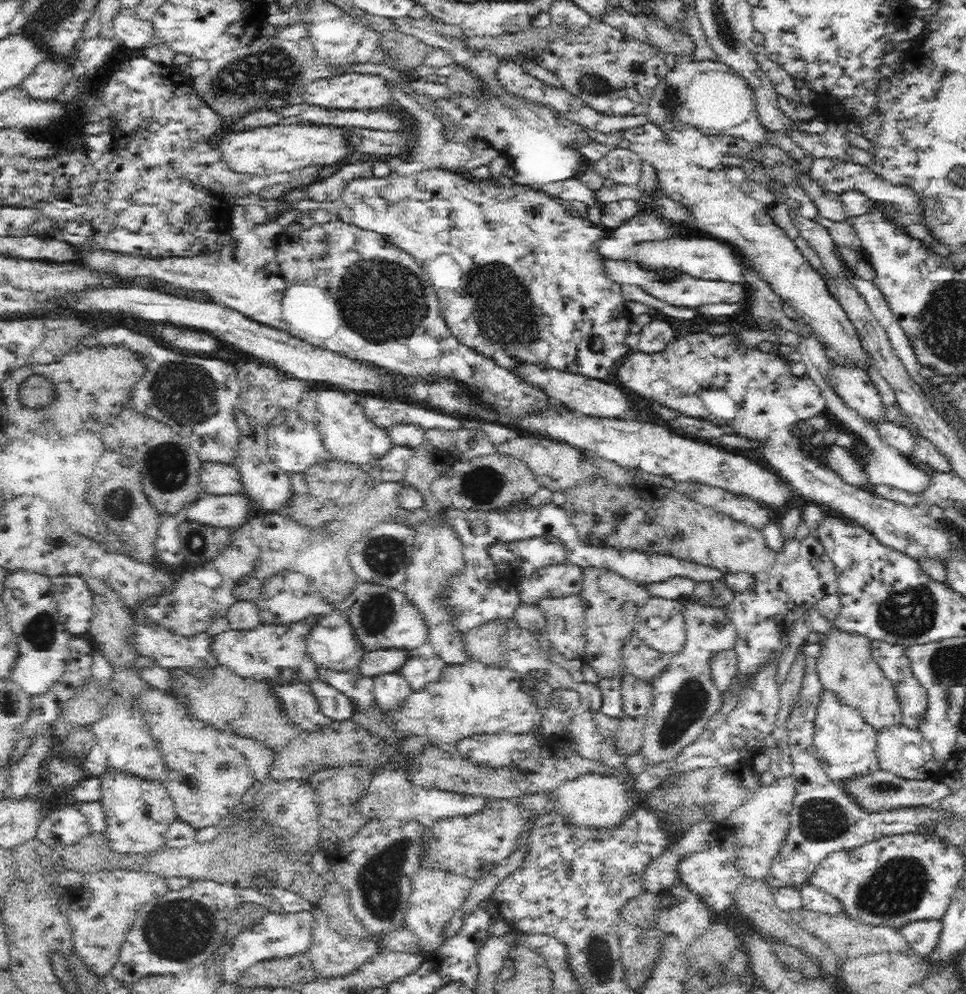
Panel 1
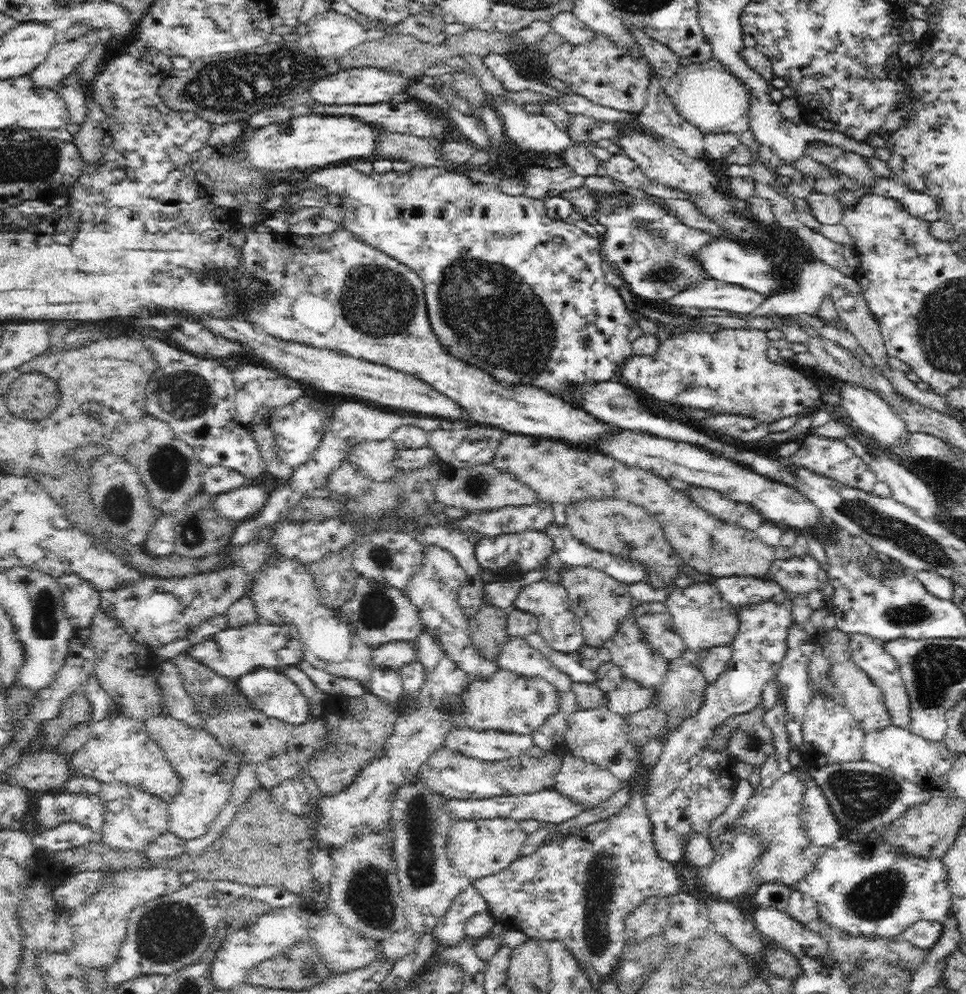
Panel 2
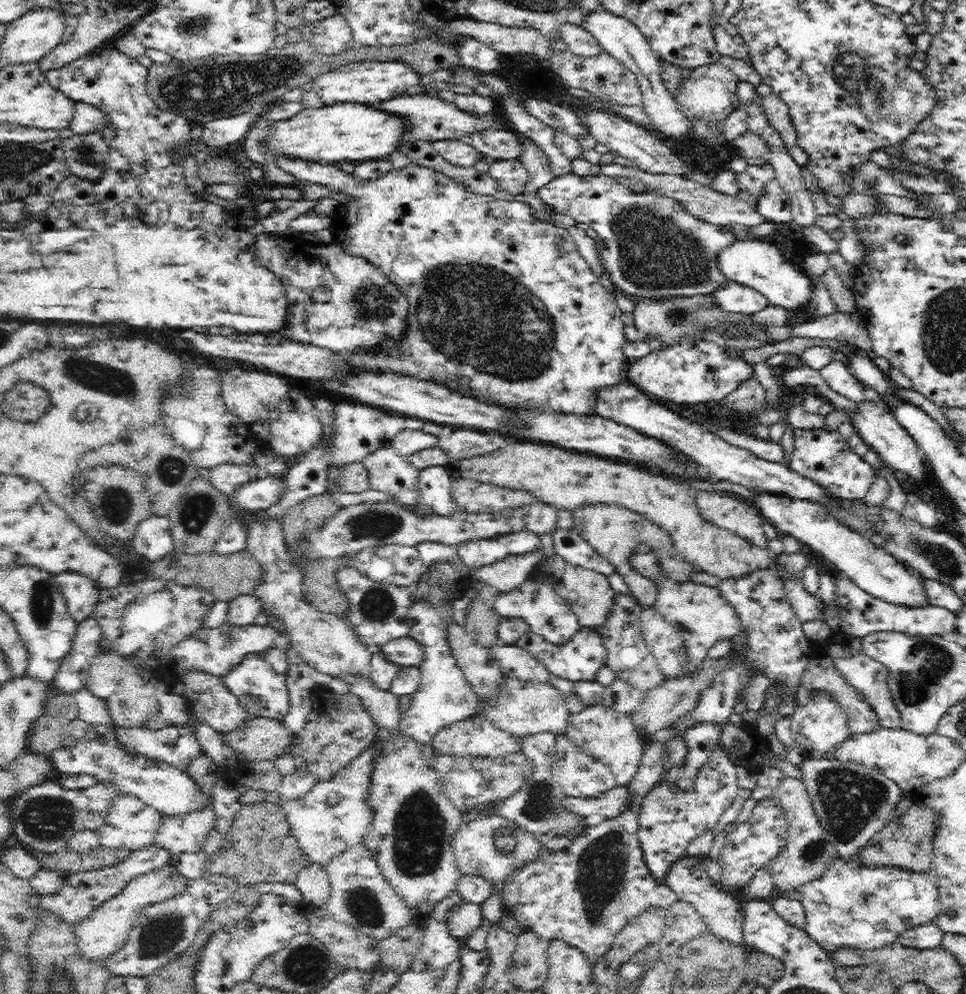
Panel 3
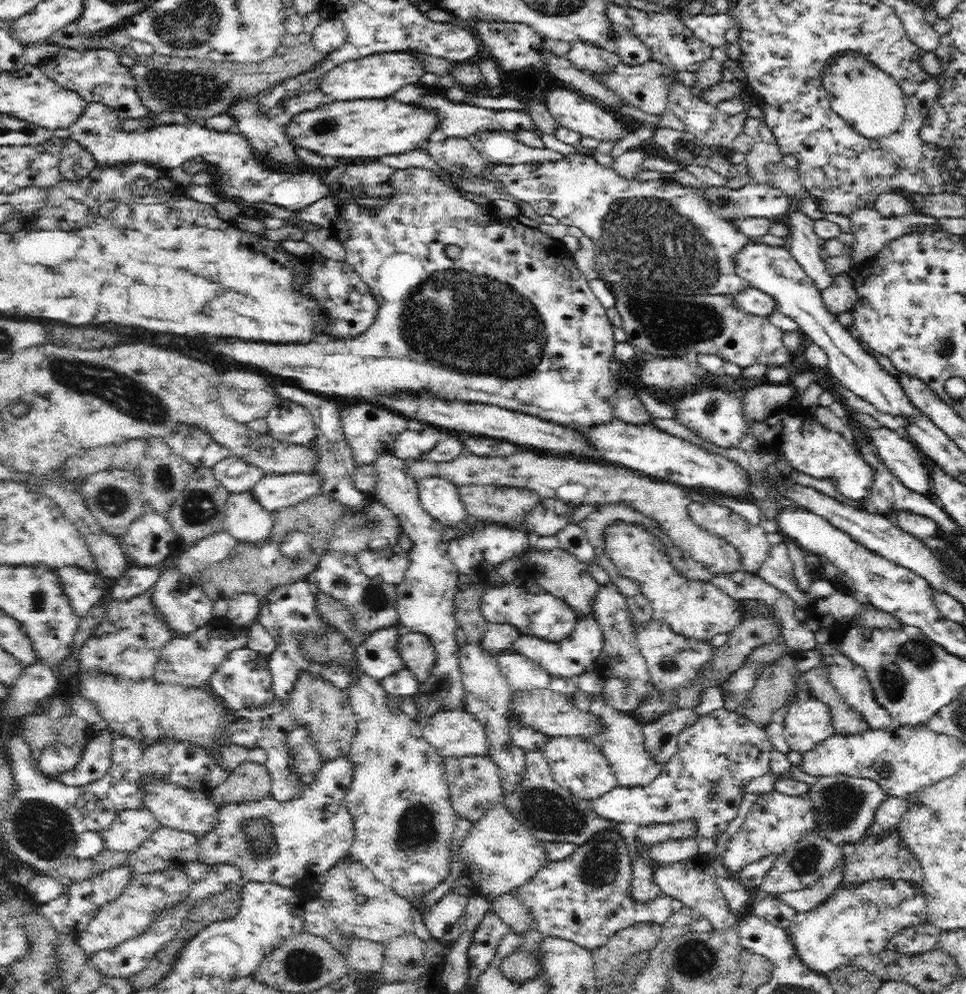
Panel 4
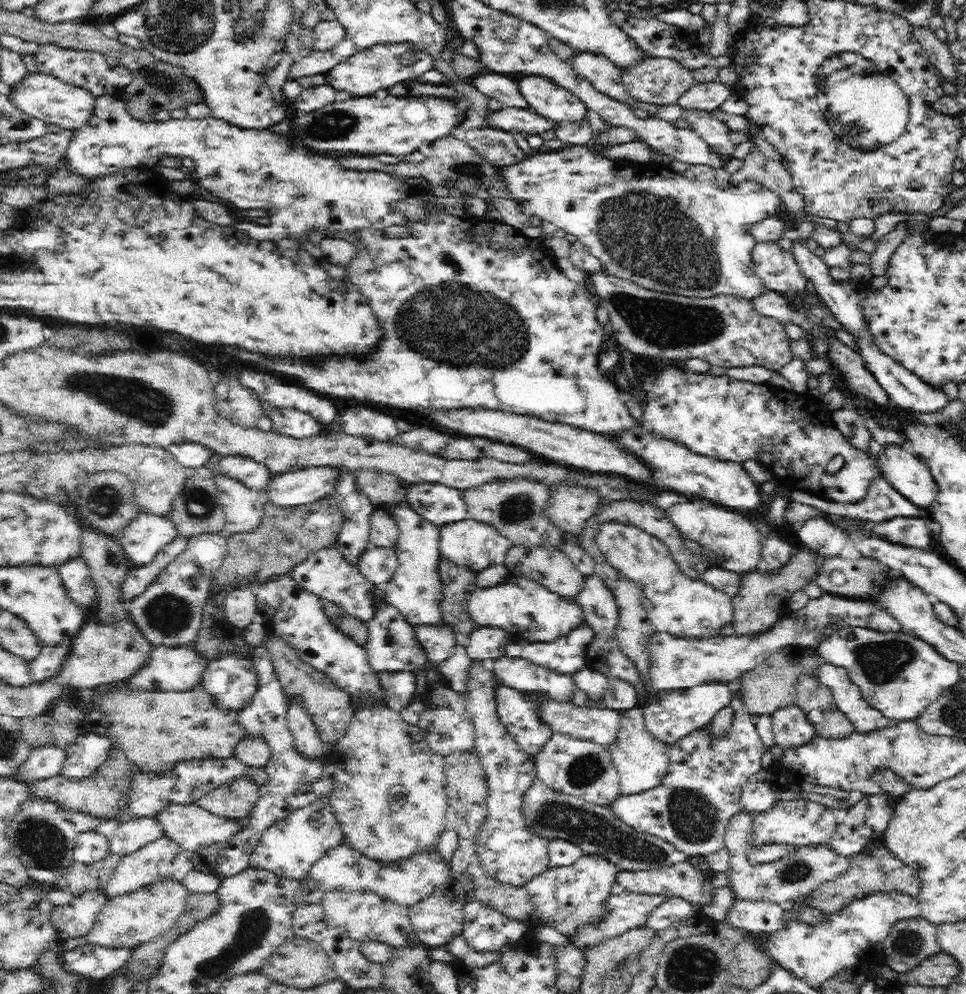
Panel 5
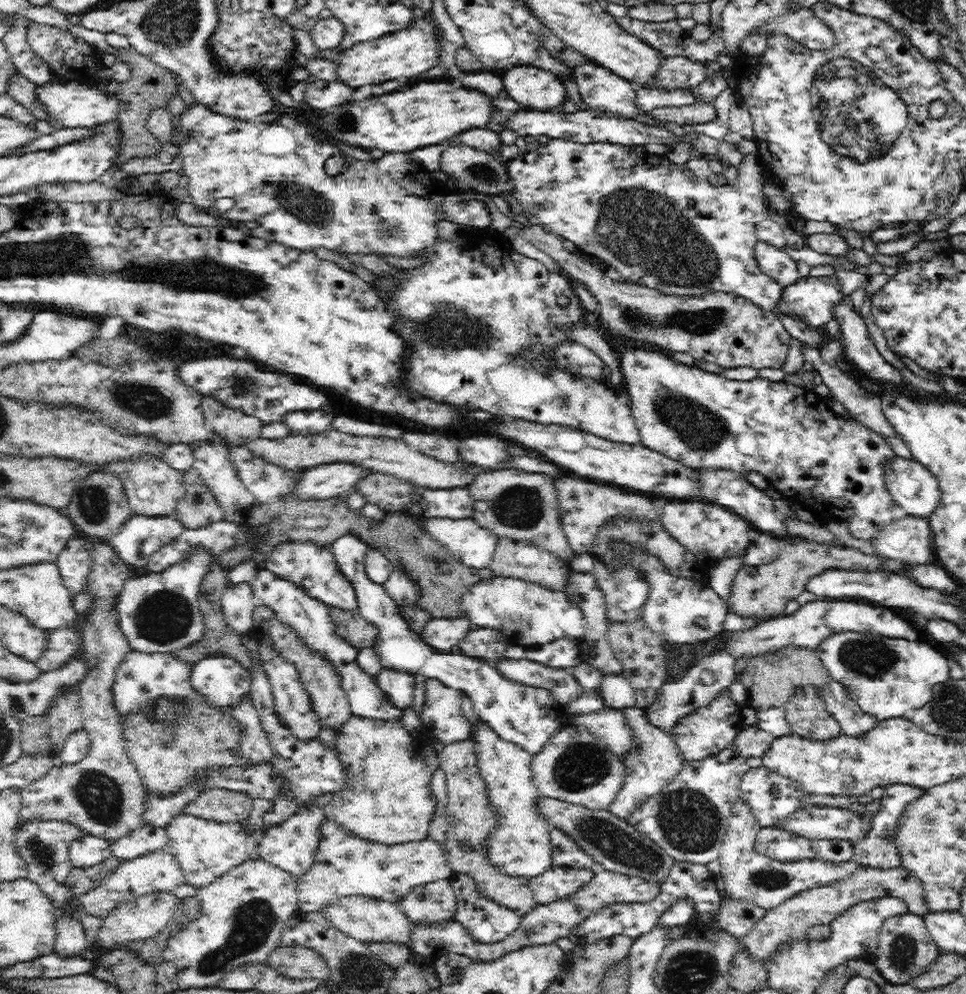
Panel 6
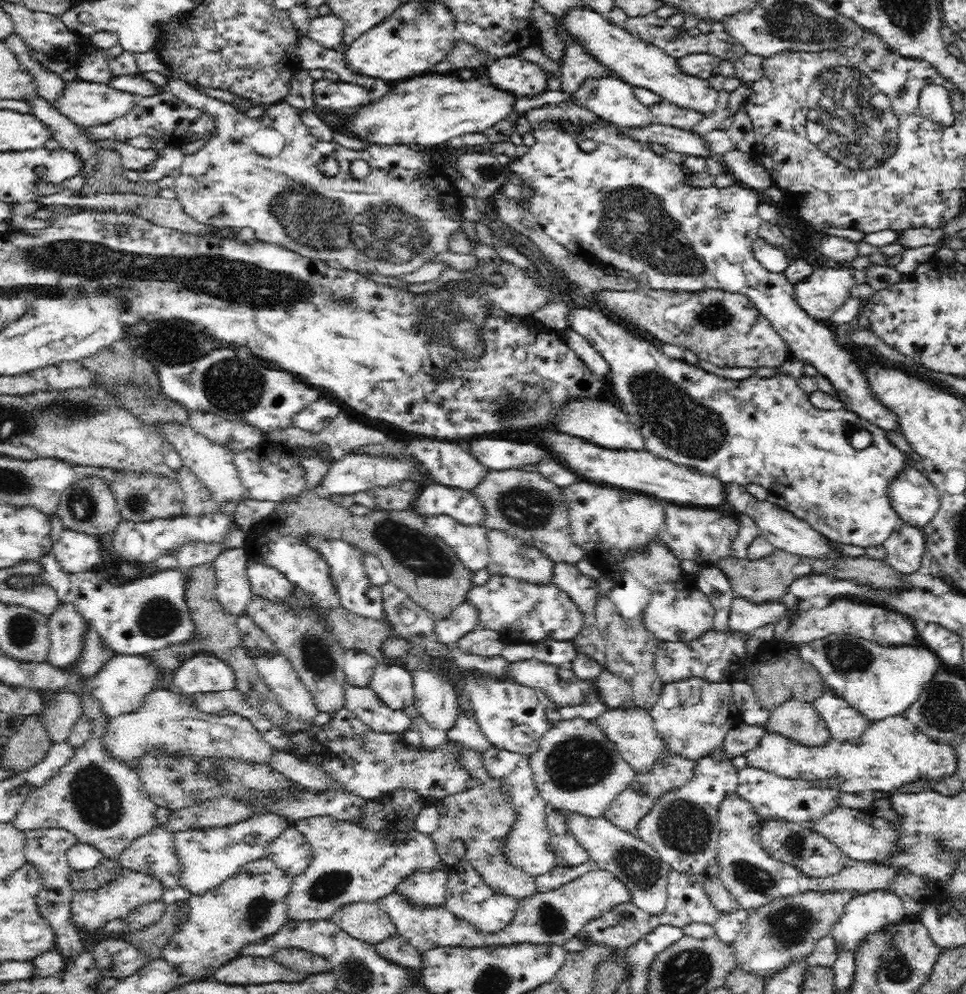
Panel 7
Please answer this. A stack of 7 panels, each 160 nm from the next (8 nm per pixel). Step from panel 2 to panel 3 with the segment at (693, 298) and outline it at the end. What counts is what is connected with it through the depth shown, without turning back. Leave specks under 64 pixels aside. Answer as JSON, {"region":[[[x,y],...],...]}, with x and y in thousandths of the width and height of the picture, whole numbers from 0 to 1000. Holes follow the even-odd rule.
{"region":[[[754,282],[736,294],[735,299],[739,309],[761,317],[778,317],[796,307],[794,300],[784,292]]]}

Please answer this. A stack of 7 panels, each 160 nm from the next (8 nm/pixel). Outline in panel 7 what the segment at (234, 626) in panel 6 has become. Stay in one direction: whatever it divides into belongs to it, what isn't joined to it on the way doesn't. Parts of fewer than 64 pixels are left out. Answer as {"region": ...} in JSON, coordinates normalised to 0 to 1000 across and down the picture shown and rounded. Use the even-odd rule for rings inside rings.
{"region":[[[243,551],[243,552],[238,552],[238,553],[235,553],[235,554],[232,554],[231,556],[228,556],[226,558],[226,561],[220,565],[220,568],[224,570],[224,577],[225,577],[225,591],[223,592],[223,595],[225,596],[225,603],[227,604],[227,607],[229,608],[229,610],[231,611],[231,613],[234,615],[234,616],[237,616],[239,619],[242,620],[242,623],[241,623],[241,628],[243,628],[243,625],[242,624],[245,624],[246,621],[249,621],[251,619],[255,618],[256,616],[256,610],[259,608],[259,606],[261,604],[263,604],[263,600],[262,600],[262,596],[261,596],[261,593],[260,593],[260,586],[259,586],[259,582],[258,582],[258,578],[257,578],[257,575],[256,575],[256,566],[259,564],[259,560],[257,559],[257,556],[254,554],[253,551]]]}

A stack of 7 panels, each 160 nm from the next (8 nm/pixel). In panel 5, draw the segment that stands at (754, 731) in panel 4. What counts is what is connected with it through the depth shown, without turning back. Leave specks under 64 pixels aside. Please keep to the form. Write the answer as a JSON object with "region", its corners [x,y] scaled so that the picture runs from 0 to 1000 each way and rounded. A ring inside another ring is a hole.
{"region":[[[759,717],[758,726],[754,726],[754,732],[747,738],[740,738],[738,727],[716,734],[703,742],[697,749],[692,751],[692,773],[685,787],[667,797],[646,799],[642,797],[638,803],[634,803],[629,809],[629,816],[639,825],[646,827],[665,838],[673,839],[694,847],[704,856],[708,856],[719,863],[734,860],[751,852],[751,841],[754,837],[758,823],[769,816],[767,801],[771,791],[777,783],[785,779],[789,771],[789,763],[794,753],[783,734],[776,717]]]}

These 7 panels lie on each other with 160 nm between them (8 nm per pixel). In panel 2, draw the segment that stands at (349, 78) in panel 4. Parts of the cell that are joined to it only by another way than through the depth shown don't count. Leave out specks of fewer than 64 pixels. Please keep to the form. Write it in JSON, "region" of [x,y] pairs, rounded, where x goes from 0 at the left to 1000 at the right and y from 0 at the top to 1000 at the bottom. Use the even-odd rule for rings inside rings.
{"region":[[[371,67],[330,78],[321,87],[319,93],[325,103],[331,105],[386,106],[402,103],[406,97],[410,97],[423,87],[422,81],[418,75],[402,69]]]}

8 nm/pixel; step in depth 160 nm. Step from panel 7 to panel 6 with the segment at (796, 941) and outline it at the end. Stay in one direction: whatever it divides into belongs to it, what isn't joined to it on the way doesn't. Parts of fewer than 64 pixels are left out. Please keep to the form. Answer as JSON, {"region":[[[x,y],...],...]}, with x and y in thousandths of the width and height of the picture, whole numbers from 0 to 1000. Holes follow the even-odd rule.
{"region":[[[890,870],[886,871],[885,877],[882,880],[872,883],[870,886],[828,897],[826,901],[814,905],[814,907],[803,911],[803,913],[795,914],[793,922],[788,924],[787,928],[782,930],[780,935],[771,943],[767,943],[766,947],[768,948],[768,952],[773,953],[773,956],[778,958],[778,961],[785,963],[785,965],[789,965],[793,970],[795,964],[800,960],[800,957],[803,956],[803,952],[807,952],[807,950],[812,950],[812,948],[816,948],[816,946],[820,946],[820,944],[835,944],[836,942],[833,936],[836,932],[841,932],[841,930],[859,931],[861,926],[866,922],[870,922],[875,915],[885,911],[887,908],[921,901],[934,903],[936,907],[940,909],[941,918],[944,920],[958,921],[961,919],[954,889],[939,874],[936,874],[934,871],[915,874],[914,872],[899,872]]]}

